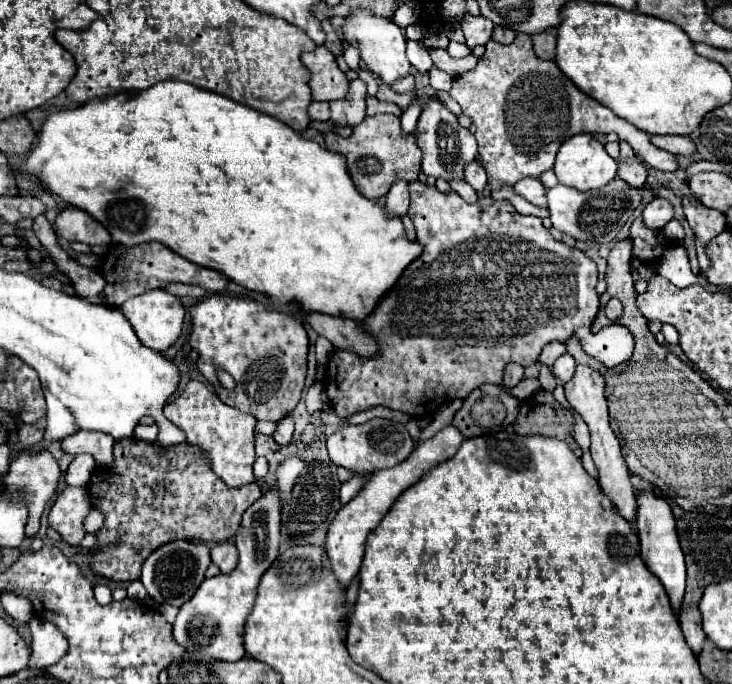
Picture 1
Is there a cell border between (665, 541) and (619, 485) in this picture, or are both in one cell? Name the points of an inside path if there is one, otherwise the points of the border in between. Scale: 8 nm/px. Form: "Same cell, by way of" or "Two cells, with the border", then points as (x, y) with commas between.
Two cells, with the border (634, 524), (638, 510), (638, 494)

